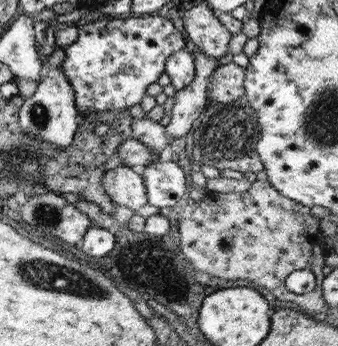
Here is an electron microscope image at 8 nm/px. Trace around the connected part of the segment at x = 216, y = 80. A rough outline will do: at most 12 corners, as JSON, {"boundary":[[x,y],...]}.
{"boundary":[[228,63],[208,78],[210,102],[243,94],[244,69]]}

